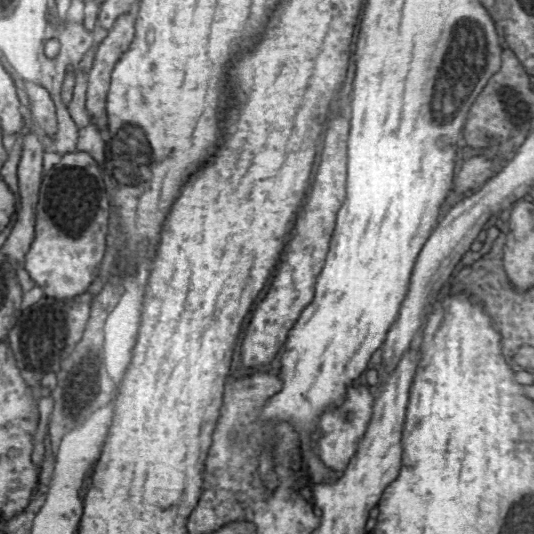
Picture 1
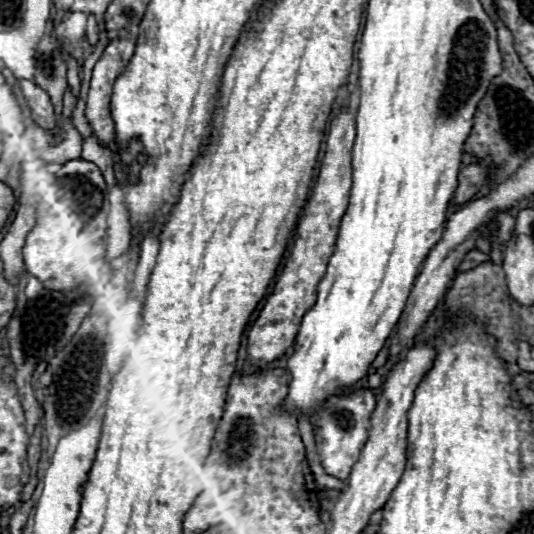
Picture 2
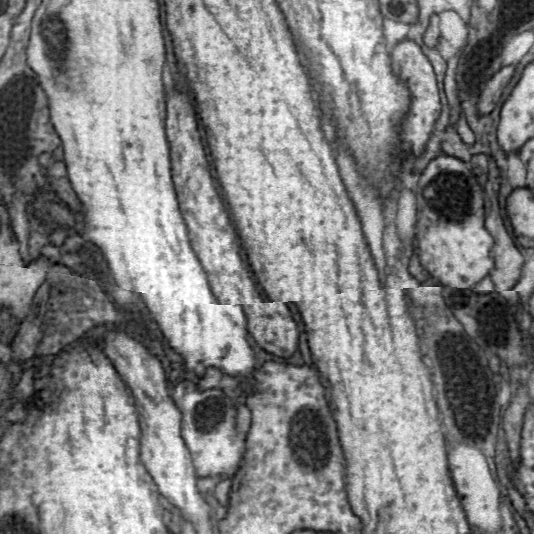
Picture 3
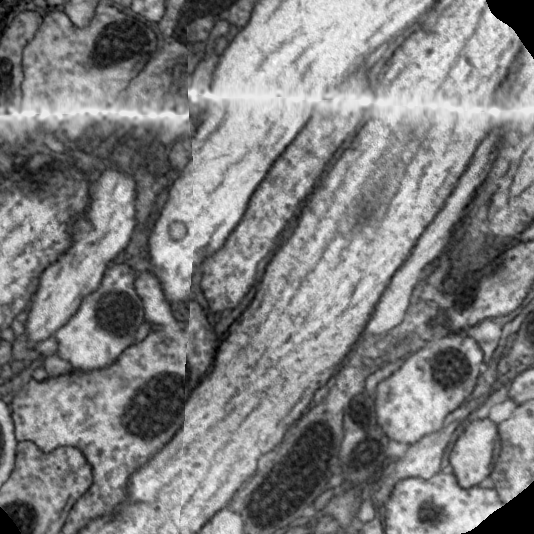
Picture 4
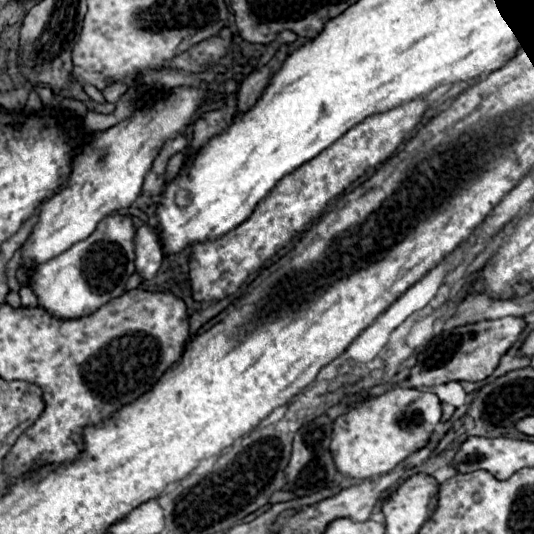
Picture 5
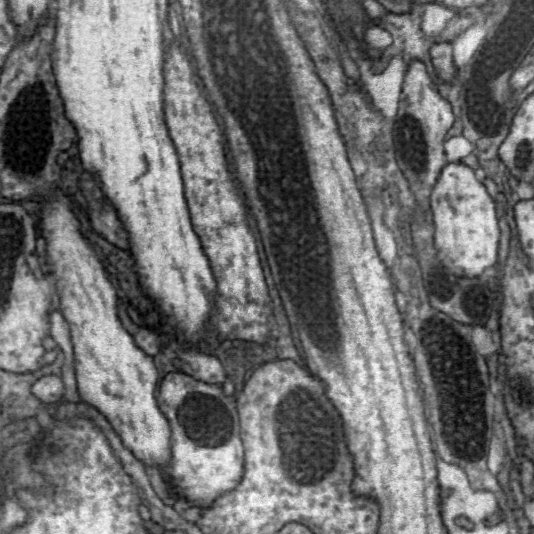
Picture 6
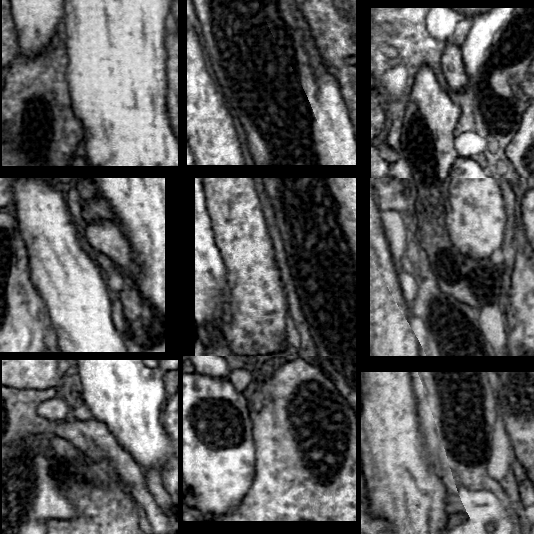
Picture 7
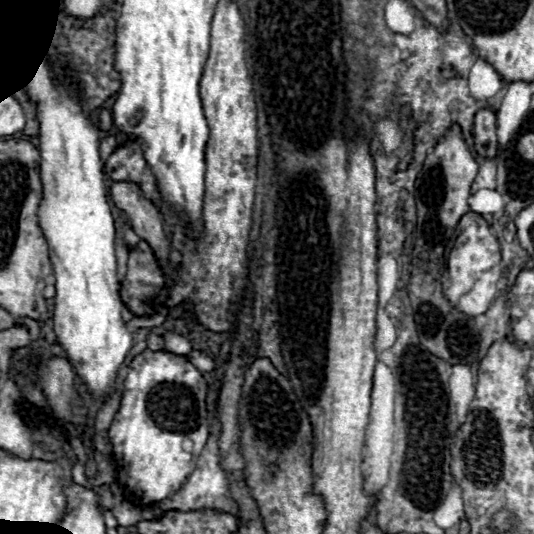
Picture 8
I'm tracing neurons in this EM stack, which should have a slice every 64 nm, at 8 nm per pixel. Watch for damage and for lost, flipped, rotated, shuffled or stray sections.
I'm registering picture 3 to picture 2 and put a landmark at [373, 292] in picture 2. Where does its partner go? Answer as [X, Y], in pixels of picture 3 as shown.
[152, 286]

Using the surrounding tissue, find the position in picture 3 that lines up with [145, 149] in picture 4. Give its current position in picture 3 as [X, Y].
[98, 296]

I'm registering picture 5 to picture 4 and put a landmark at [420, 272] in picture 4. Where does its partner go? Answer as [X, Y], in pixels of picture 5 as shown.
[403, 318]

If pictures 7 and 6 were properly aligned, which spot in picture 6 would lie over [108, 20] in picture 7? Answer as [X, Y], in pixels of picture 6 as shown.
[102, 19]

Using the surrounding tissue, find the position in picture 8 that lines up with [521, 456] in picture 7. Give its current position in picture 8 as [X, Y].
[470, 510]

